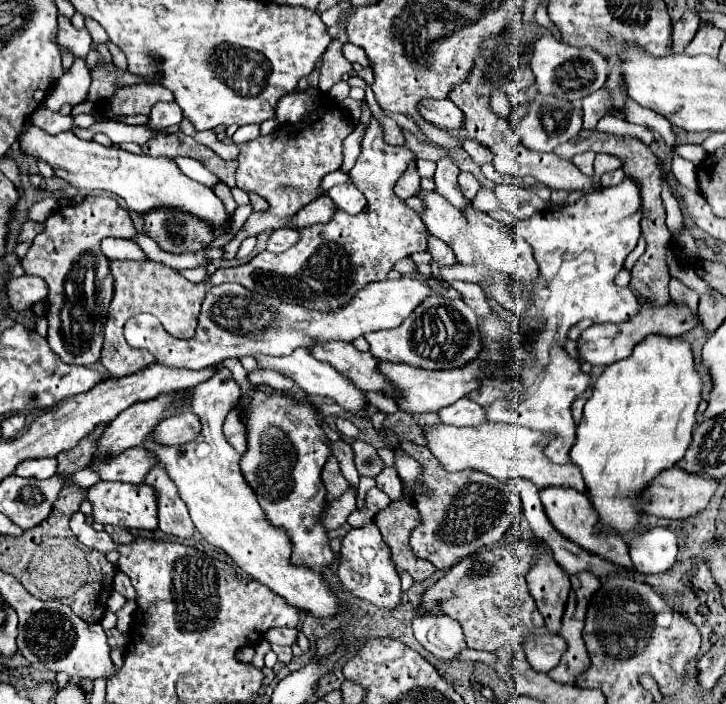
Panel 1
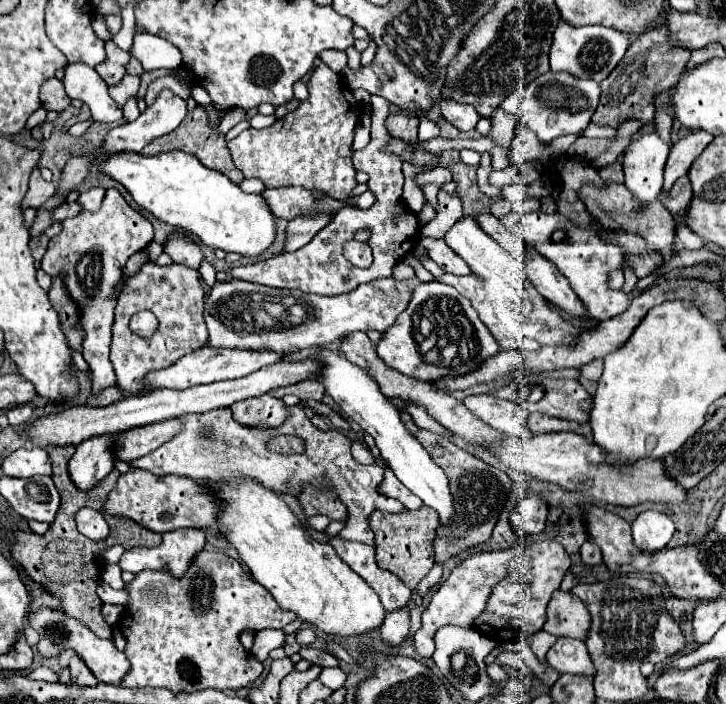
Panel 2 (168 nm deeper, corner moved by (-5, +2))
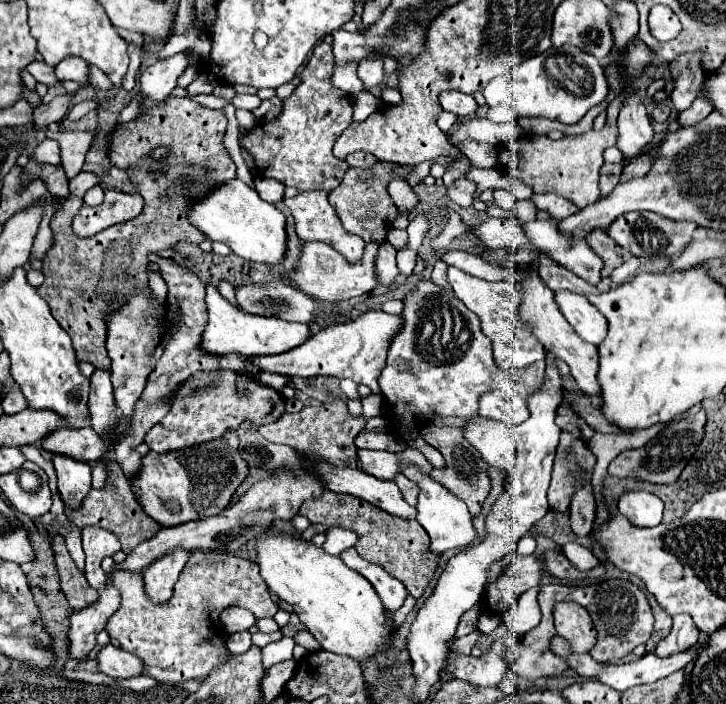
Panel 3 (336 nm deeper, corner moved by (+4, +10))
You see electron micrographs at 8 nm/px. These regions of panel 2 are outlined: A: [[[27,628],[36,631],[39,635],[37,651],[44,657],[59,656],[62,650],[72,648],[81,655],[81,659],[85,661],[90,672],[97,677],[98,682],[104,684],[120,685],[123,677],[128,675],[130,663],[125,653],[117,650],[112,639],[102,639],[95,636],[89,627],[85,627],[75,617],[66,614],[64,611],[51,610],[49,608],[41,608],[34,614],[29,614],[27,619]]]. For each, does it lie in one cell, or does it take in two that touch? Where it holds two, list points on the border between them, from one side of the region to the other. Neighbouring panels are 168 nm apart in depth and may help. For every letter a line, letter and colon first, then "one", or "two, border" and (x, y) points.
A: one

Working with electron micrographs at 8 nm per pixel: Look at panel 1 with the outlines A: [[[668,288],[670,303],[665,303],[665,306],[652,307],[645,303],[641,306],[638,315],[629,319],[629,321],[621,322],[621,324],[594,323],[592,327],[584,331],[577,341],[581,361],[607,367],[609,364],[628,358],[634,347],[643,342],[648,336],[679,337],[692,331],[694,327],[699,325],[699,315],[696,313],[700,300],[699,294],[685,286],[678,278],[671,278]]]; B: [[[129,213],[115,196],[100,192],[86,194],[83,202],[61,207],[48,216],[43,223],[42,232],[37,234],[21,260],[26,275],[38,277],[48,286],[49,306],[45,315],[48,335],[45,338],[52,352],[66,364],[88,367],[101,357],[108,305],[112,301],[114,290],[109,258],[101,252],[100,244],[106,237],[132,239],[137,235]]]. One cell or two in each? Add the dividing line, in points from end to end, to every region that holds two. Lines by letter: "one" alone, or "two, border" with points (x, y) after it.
A: two, border (670, 302), (674, 302), (678, 306), (688, 306), (695, 312)
B: one

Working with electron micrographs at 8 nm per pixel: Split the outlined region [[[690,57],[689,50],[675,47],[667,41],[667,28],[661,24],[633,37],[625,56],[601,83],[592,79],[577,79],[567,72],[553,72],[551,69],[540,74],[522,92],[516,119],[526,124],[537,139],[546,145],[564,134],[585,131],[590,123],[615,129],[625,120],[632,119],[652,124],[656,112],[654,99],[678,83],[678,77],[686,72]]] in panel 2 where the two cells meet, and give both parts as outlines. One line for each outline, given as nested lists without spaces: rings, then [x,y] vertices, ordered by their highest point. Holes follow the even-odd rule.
[[[664,24],[633,37],[629,49],[620,60],[611,75],[600,83],[601,95],[597,110],[590,123],[618,128],[625,120],[642,120],[644,124],[655,121],[654,99],[667,88],[678,83],[678,77],[686,72],[686,65],[691,57],[689,50],[675,47],[667,41],[667,28]]]
[[[551,69],[530,81],[522,92],[521,104],[516,119],[526,124],[541,143],[549,145],[552,140],[564,134],[578,134],[587,129],[597,110],[601,95],[600,83],[592,79],[577,79],[567,72],[553,72]]]

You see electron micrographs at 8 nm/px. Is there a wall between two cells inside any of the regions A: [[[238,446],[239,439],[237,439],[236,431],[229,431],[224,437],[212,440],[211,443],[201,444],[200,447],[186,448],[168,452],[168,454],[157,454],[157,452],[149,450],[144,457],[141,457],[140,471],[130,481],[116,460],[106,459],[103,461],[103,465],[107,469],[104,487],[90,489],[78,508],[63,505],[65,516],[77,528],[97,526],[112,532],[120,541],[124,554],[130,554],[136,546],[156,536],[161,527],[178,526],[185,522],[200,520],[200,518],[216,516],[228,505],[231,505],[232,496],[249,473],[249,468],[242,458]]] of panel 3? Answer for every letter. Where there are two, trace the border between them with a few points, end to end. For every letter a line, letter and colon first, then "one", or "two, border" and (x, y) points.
A: two, border (129, 481), (128, 486), (136, 502), (160, 527)

